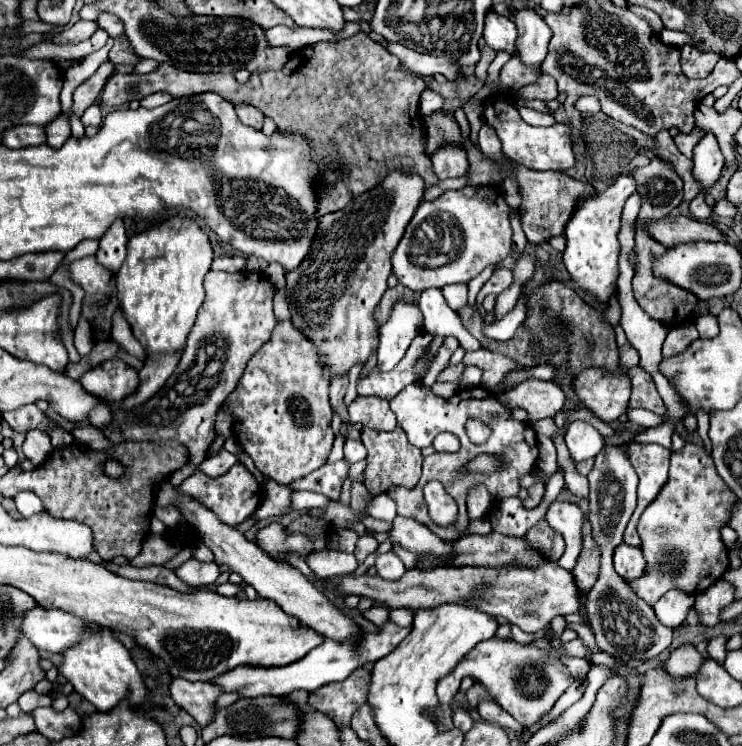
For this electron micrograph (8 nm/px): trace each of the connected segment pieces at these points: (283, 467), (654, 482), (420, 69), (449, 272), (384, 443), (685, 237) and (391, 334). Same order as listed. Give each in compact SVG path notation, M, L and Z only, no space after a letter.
M289 320L277 322L273 336L247 362L241 380L227 396L221 410L233 418L233 436L241 450L251 456L255 468L279 484L291 484L323 466L335 440L331 430L333 412L329 406L329 380L319 366L317 350Z
M631 444L627 454L629 454L629 460L631 460L631 464L633 464L633 468L635 468L637 476L639 476L639 490L637 490L637 508L635 508L635 512L633 512L631 520L629 520L627 528L625 528L625 542L627 542L627 544L631 544L631 546L639 546L637 522L639 522L641 512L643 512L643 510L645 510L645 508L647 508L655 498L657 498L657 494L663 490L663 486L665 486L665 484L667 484L667 480L669 480L667 472L669 472L671 450L667 450L667 448L659 446L659 444L647 444L645 448L643 448L643 446L637 446L637 444Z
M387 42L385 48L393 56L397 56L401 60L401 66L411 74L417 74L417 76L443 74L443 76L447 76L447 80L453 80L459 76L459 66L455 62L451 62L449 58L437 58L437 56L421 54L421 52L409 50L407 46L397 44L397 42Z
M465 186L461 190L447 190L433 202L421 202L391 256L393 272L403 286L411 288L413 292L421 292L427 288L441 288L445 284L469 282L487 266L499 268L511 252L509 212L511 208L507 206L503 194L491 186Z
M395 428L391 432L377 432L377 430L363 430L361 432L363 446L367 448L367 466L363 472L363 484L369 494L383 494L391 484L401 484L413 488L421 476L421 450L409 444L405 432Z
M677 216L677 218L661 218L647 226L647 232L661 242L663 246L673 244L689 244L697 240L709 240L709 242L725 242L725 236L707 222L699 222L689 216Z
M395 304L389 320L379 328L377 368L389 372L405 356L411 340L419 334L423 316L417 304Z

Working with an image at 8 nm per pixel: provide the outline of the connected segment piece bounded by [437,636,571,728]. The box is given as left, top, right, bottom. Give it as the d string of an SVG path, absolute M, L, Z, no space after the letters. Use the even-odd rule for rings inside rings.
M489 638L479 642L453 670L451 674L443 676L437 684L437 698L441 702L452 702L460 688L463 674L475 676L479 682L487 686L493 700L507 710L521 726L535 724L541 714L553 708L557 698L571 686L569 670L563 666L557 658L549 656L543 650L537 650L527 644L517 644L515 640L501 640L501 638Z

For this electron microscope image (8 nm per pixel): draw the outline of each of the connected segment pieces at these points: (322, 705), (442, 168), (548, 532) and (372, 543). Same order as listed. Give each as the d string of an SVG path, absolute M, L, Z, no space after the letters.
M357 668L347 676L347 680L325 684L309 694L307 706L315 712L323 712L331 716L335 724L351 724L351 716L355 710L367 702L371 684L371 672L365 668Z
M445 144L443 148L439 148L439 152L431 156L431 162L433 162L433 170L439 176L439 180L463 176L469 168L465 150L455 148L455 144Z
M541 520L537 526L533 526L533 528L527 532L525 540L527 540L535 550L539 550L539 552L545 556L545 560L549 560L549 562L557 562L557 560L561 558L563 550L565 550L563 538L561 538L545 520Z
M361 536L359 542L357 542L357 548L355 548L355 556L357 556L357 562L363 564L365 556L371 554L375 548L379 546L379 542L373 538L373 536Z

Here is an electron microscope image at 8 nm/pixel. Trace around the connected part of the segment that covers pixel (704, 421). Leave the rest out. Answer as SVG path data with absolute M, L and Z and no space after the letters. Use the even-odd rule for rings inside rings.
M698 409L695 412L695 416L697 419L697 433L703 440L703 446L705 446L705 450L707 450L707 454L711 454L711 442L709 442L708 431L709 431L709 414L703 411L702 409Z

